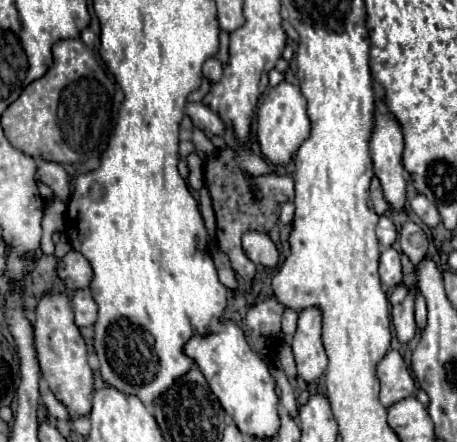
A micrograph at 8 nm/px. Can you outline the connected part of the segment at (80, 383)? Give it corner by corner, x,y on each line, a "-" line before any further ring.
52,292
44,296
36,308
36,322
34,322
34,336
36,336
36,352
44,380
48,382
54,396
68,408
70,418
88,416
92,410
92,394
94,394
94,378
88,366
86,344
80,336
78,326
74,324
74,314
70,308
70,300
66,294

